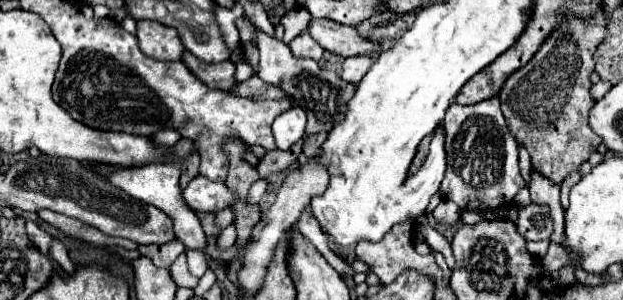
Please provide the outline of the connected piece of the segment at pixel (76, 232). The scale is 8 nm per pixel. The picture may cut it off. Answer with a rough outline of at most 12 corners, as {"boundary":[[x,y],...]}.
{"boundary":[[41,209],[37,214],[66,235],[94,245],[137,250],[131,240],[108,236],[77,219]]}

